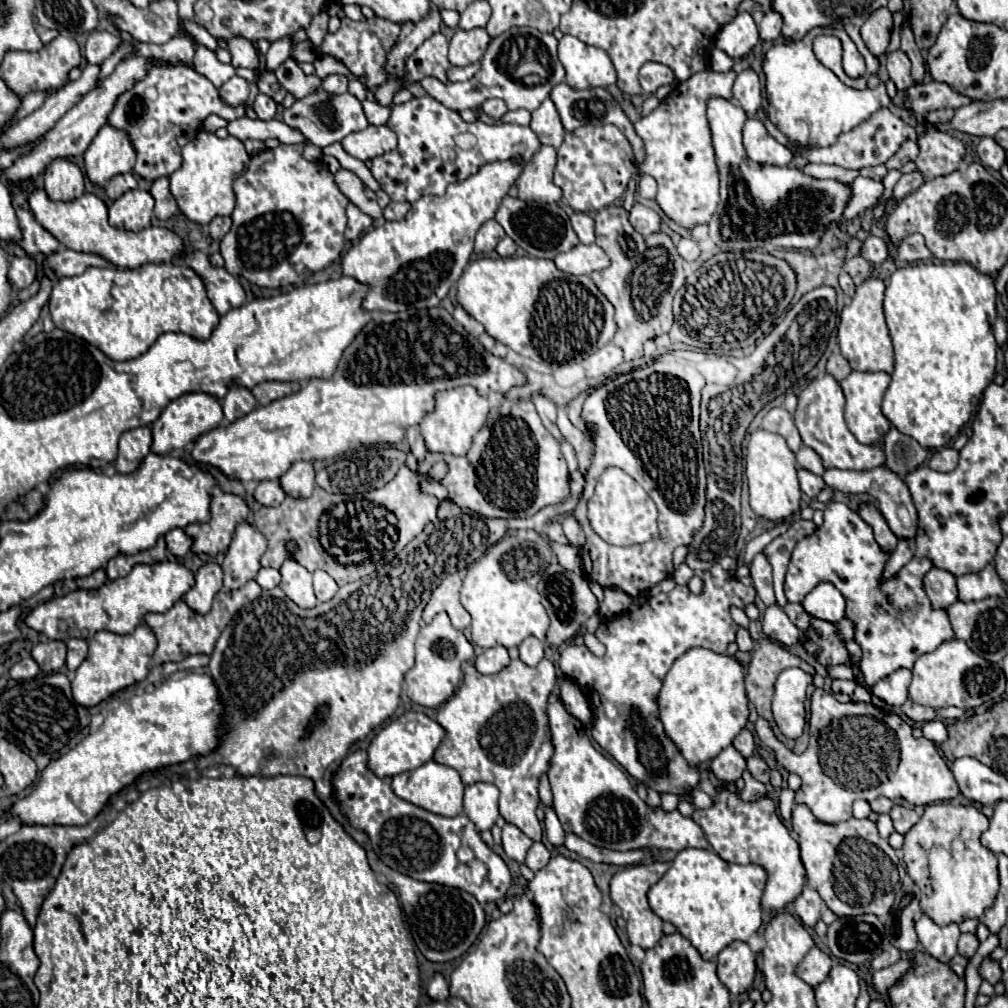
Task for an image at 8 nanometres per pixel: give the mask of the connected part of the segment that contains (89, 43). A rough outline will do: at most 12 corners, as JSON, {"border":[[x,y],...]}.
{"border":[[90,32],[88,64],[100,64],[120,44],[118,34]]}

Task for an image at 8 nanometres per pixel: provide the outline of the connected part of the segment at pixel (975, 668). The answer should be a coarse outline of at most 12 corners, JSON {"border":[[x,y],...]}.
{"border":[[964,640],[922,654],[908,696],[934,710],[1002,700],[998,664]]}

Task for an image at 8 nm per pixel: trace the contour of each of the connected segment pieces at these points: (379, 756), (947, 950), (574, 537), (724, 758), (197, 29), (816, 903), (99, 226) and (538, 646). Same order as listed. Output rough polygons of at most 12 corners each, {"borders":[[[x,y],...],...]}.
{"borders":[[[404,712],[366,750],[378,778],[432,760],[444,730]],[[916,922],[920,944],[938,962],[956,956],[958,924]],[[568,514],[563,531],[571,546],[581,548],[585,535],[576,519]],[[734,746],[722,750],[710,764],[714,776],[734,784],[746,770],[746,760]],[[181,20],[181,26],[198,44],[218,50],[216,42],[196,22]],[[806,886],[794,902],[804,926],[820,920],[820,894]],[[32,190],[30,210],[64,246],[116,268],[170,264],[186,254],[172,230],[108,224],[94,194],[52,202]],[[526,638],[520,646],[520,660],[536,666],[544,658],[544,644]]]}

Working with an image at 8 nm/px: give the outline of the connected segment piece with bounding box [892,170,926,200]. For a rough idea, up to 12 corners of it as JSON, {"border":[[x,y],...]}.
{"border":[[918,170],[902,174],[892,198],[900,200],[918,190],[926,178]]}

